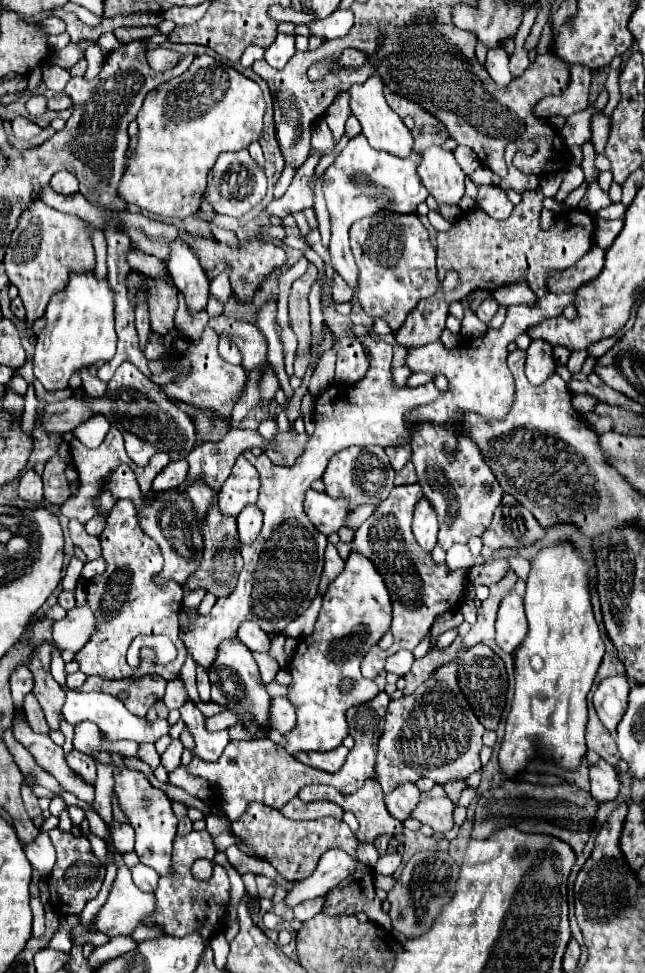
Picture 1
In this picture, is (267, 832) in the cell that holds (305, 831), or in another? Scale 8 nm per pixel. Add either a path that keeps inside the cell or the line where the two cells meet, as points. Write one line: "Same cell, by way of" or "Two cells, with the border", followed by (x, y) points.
Same cell, by way of (286, 827)

